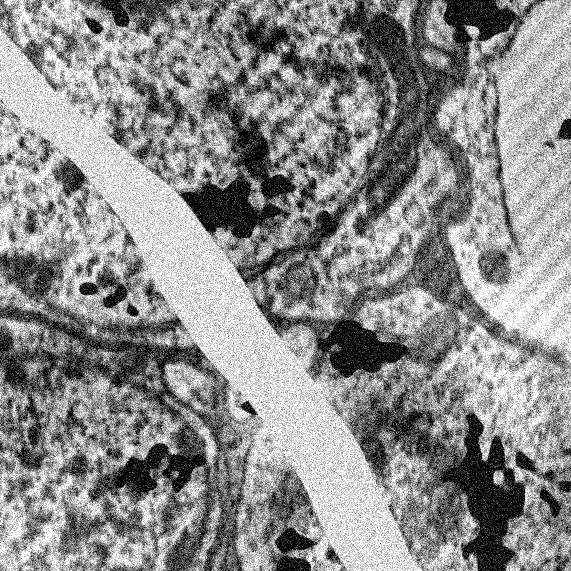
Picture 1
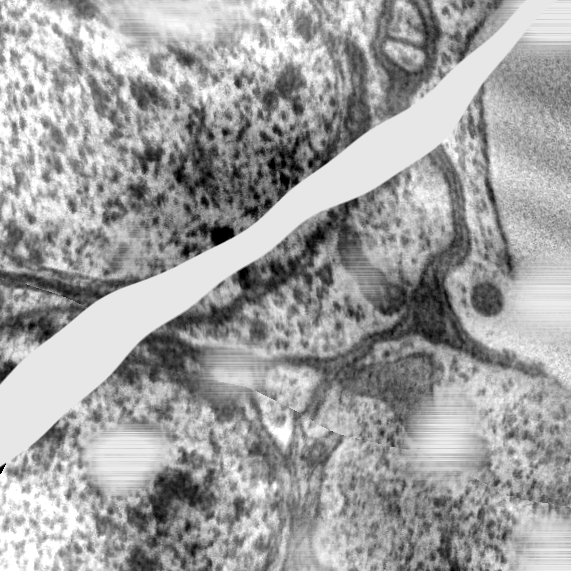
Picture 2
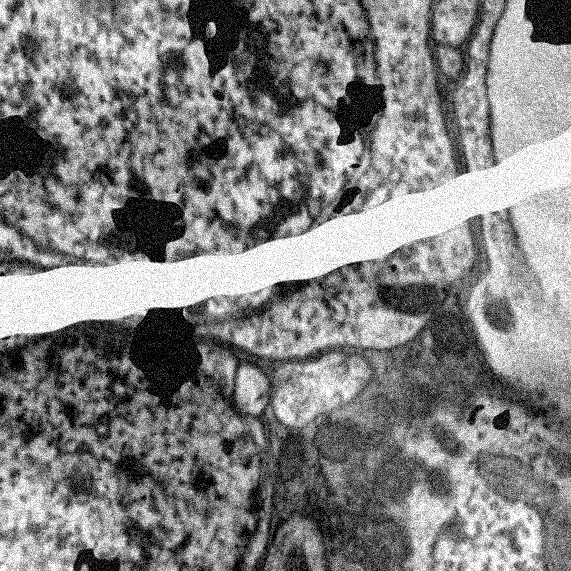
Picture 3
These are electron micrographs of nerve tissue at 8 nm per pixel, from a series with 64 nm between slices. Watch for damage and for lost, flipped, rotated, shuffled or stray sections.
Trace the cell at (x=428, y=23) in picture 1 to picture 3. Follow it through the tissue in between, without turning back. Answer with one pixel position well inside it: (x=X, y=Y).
(x=455, y=16)

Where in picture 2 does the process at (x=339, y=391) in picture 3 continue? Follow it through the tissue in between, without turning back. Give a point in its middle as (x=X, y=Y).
(x=288, y=390)

